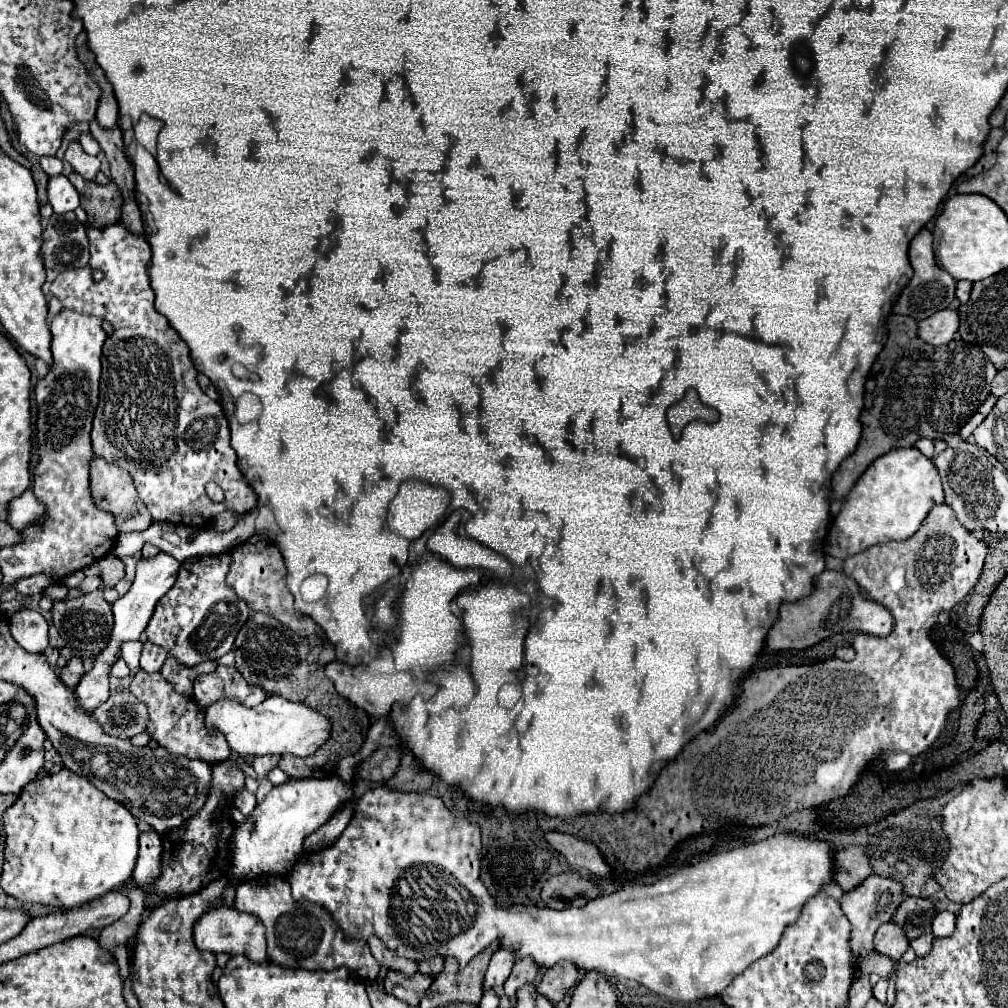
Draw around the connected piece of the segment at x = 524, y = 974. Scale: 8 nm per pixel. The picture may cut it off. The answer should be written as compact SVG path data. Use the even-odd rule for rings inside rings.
M526 957L524 961L514 963L514 969L512 969L508 981L504 983L506 995L508 995L510 999L516 999L516 991L518 991L522 985L532 983L532 981L536 979L536 975L538 975L538 969L536 969L536 965L532 965L532 961L528 961L528 957Z

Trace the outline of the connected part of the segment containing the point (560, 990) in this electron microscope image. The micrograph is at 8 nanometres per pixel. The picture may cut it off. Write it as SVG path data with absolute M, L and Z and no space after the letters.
M560 961L560 965L552 965L552 969L548 969L538 985L538 993L546 995L552 1003L558 1003L566 991L570 987L576 985L580 977L580 969L576 969L576 965L572 965L570 961Z

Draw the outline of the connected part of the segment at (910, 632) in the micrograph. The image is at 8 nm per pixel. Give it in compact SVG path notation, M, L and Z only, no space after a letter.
M940 503L940 505L934 505L928 513L928 517L922 521L920 529L906 541L896 541L896 543L882 543L882 545L876 545L876 547L870 547L866 551L860 551L852 557L846 557L844 559L844 575L846 577L852 577L862 589L864 593L868 595L868 599L874 599L876 603L884 605L892 617L894 617L894 629L888 637L874 637L874 635L866 635L866 633L858 633L854 639L852 639L852 647L856 651L856 657L852 661L840 661L840 659L828 659L828 661L822 661L822 663L814 663L814 665L788 665L788 667L768 667L768 669L760 669L760 671L754 671L750 673L744 683L742 683L742 693L736 701L736 705L732 707L732 711L724 713L712 731L702 731L698 733L696 737L692 737L692 741L686 745L686 749L682 749L682 753L674 759L674 761L668 761L668 765L660 771L660 777L654 781L654 785L650 787L648 793L640 795L636 799L636 805L632 811L626 811L626 813L584 813L576 819L560 819L560 817L548 817L540 811L536 811L536 823L542 831L560 831L560 833L572 833L572 835L580 835L584 841L596 845L602 853L602 857L606 859L608 865L612 867L618 867L622 865L624 869L628 871L644 871L644 869L650 869L650 867L656 867L664 861L664 857L672 851L672 847L690 837L690 835L696 835L696 833L702 833L702 831L710 831L710 829L720 829L724 827L726 823L728 825L746 825L746 827L760 827L760 825L770 825L774 821L778 821L780 817L786 817L788 813L792 811L800 811L800 809L810 809L810 807L818 807L818 805L824 805L824 803L830 803L834 799L840 799L844 795L848 795L848 791L856 785L856 779L860 777L860 773L864 771L864 767L878 755L878 753L884 753L884 751L894 751L894 749L902 749L906 753L910 753L912 757L920 755L922 751L926 751L934 741L936 737L942 733L944 725L946 725L946 717L948 713L960 703L960 691L958 691L958 685L956 685L956 675L954 675L954 667L950 665L950 661L946 657L940 655L940 651L936 649L936 645L932 643L930 639L930 629L932 625L936 623L936 615L942 613L942 611L950 611L956 603L960 603L968 591L976 585L978 577L980 577L980 571L984 567L984 559L988 555L988 545L976 537L972 537L972 533L960 525L960 521L956 519L954 511L946 505L946 503Z

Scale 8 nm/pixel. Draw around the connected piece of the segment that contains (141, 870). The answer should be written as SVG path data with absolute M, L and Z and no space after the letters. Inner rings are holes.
M156 831L140 835L140 853L136 869L132 873L134 881L140 887L152 887L160 879L160 857L162 857L162 839Z

